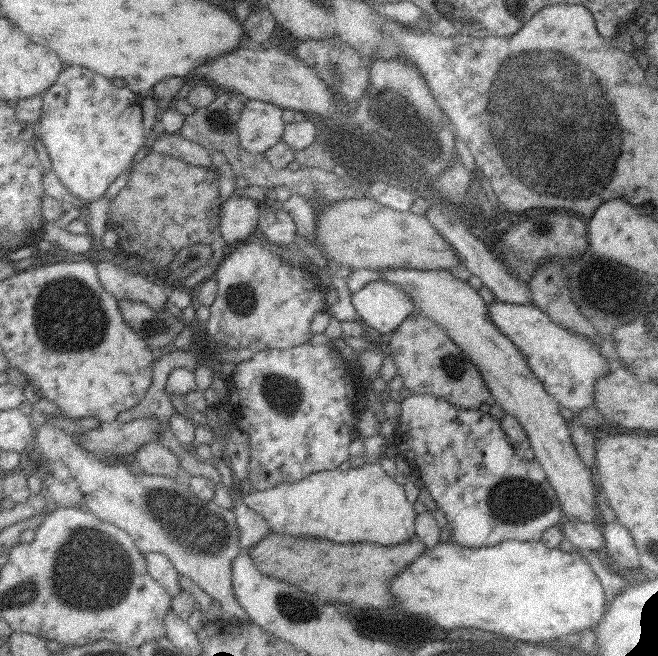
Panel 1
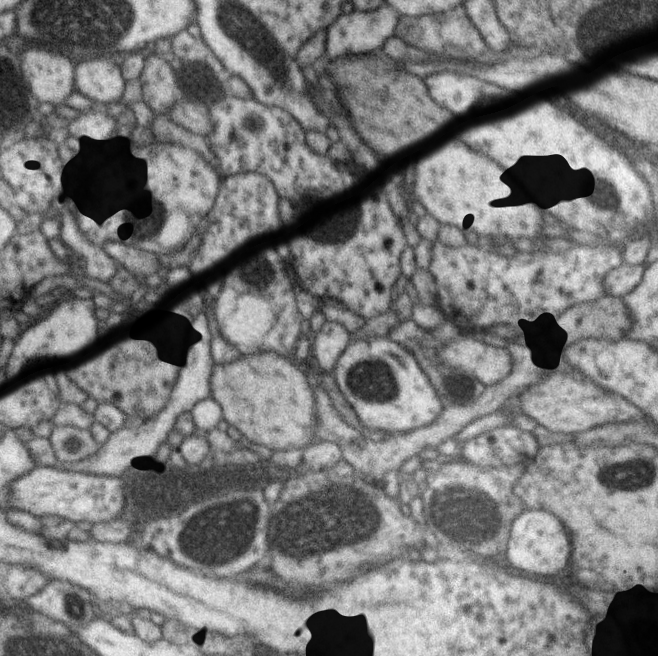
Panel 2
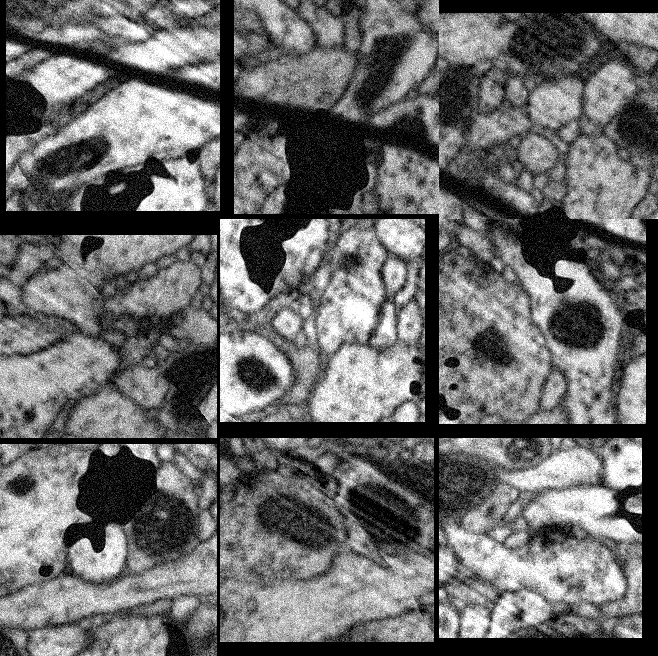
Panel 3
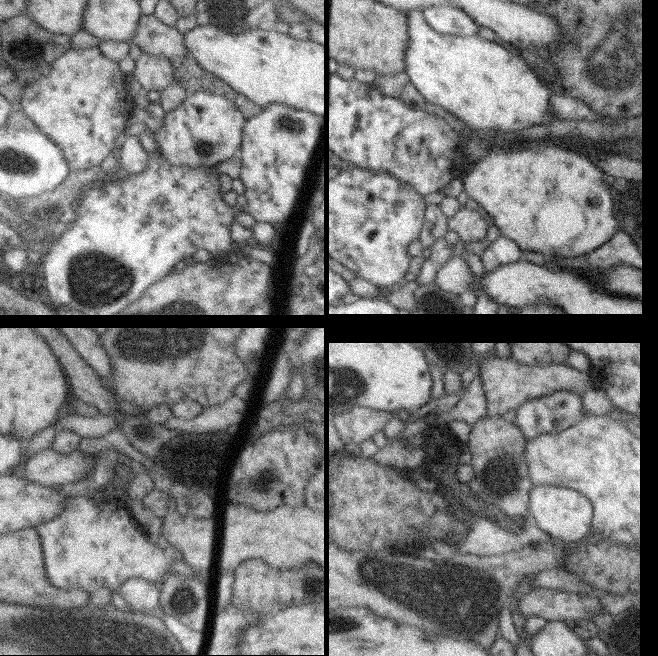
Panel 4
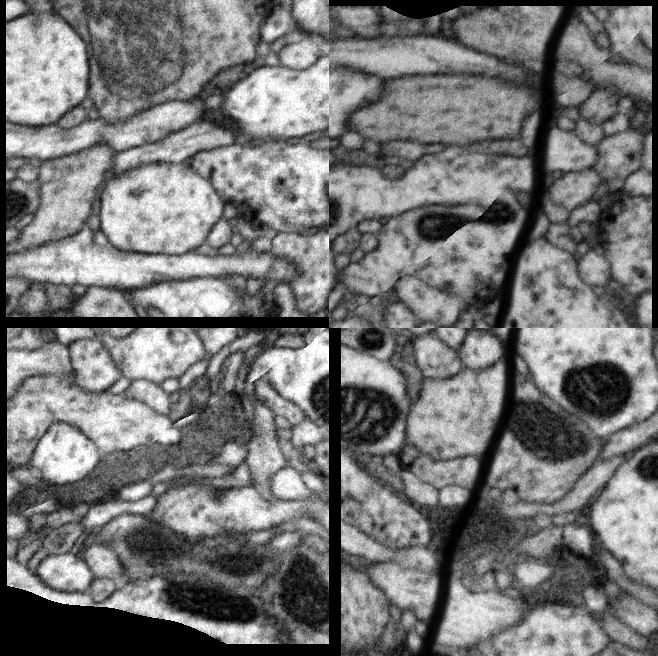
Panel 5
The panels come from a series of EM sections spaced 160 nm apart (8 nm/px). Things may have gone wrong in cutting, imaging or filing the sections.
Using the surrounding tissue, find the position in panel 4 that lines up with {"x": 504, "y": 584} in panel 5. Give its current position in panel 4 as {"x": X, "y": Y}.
{"x": 147, "y": 498}

